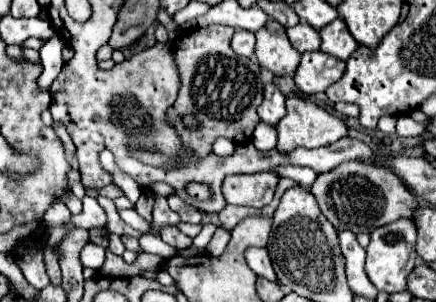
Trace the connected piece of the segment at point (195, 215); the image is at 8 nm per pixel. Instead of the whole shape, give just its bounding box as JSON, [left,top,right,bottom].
[167,196,203,224]

